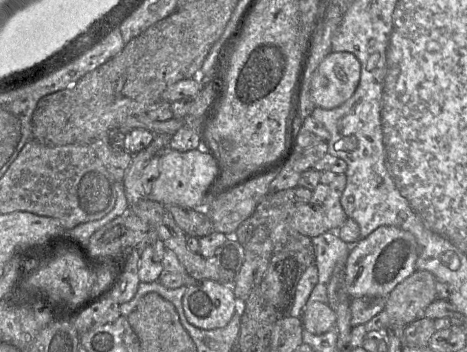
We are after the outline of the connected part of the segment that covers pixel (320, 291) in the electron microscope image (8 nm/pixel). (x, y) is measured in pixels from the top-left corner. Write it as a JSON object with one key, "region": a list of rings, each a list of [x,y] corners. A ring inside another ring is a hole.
{"region":[[[327,231],[311,238],[318,282],[312,290],[307,304],[314,302],[327,304],[327,285],[336,265],[346,265],[350,246],[342,241],[335,231]]]}

